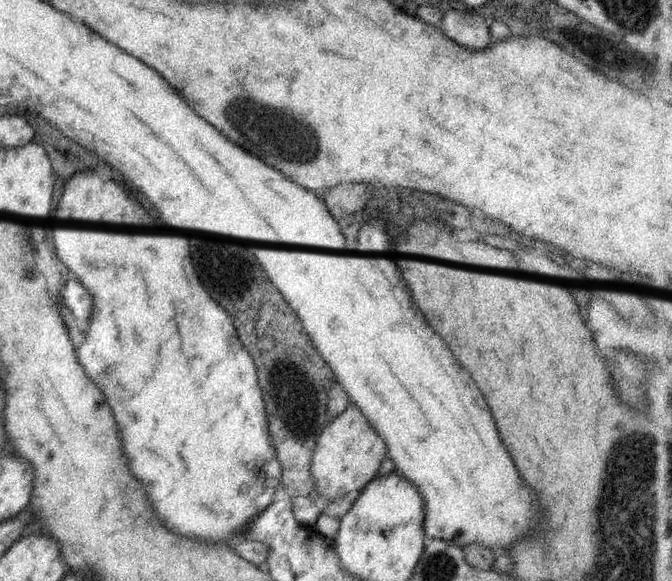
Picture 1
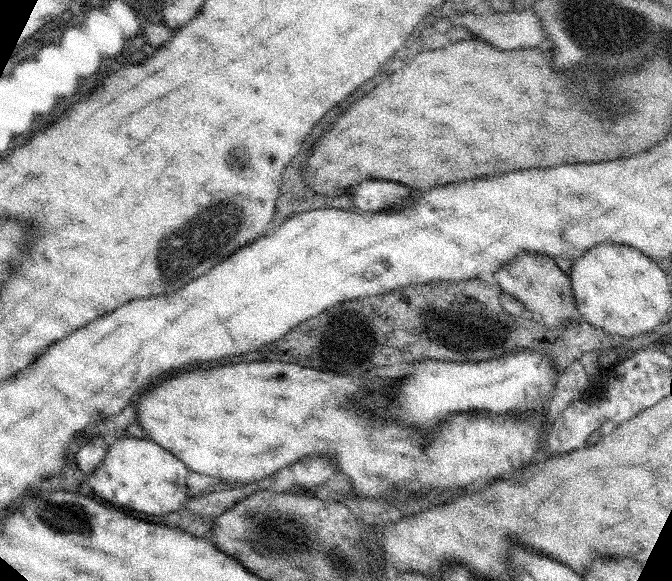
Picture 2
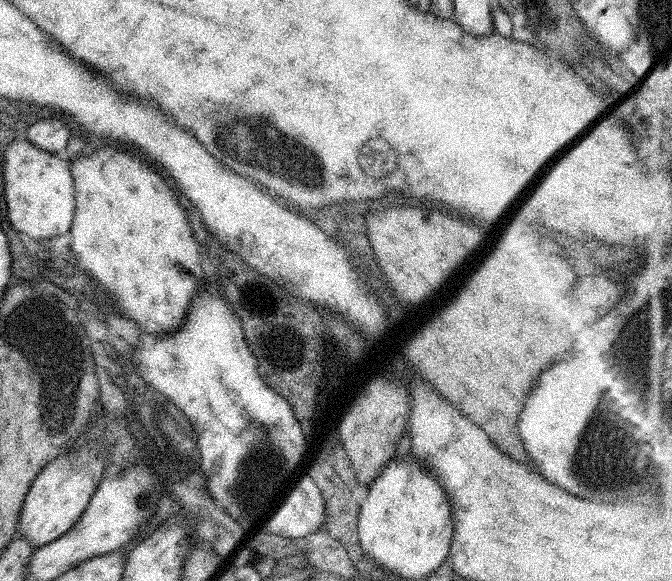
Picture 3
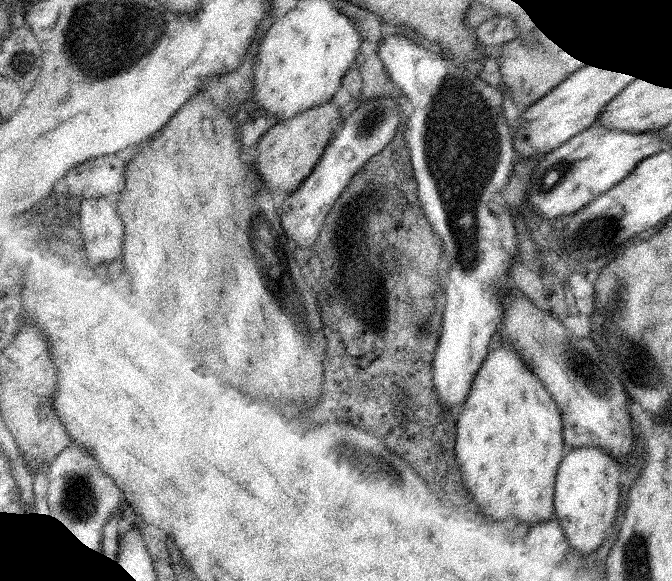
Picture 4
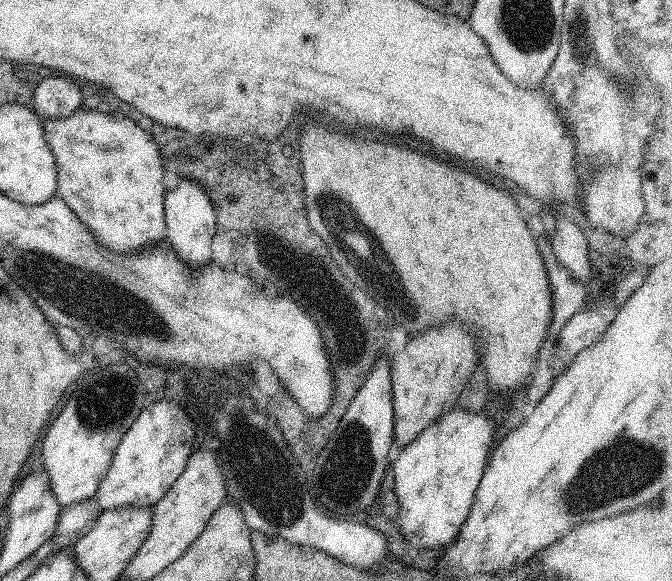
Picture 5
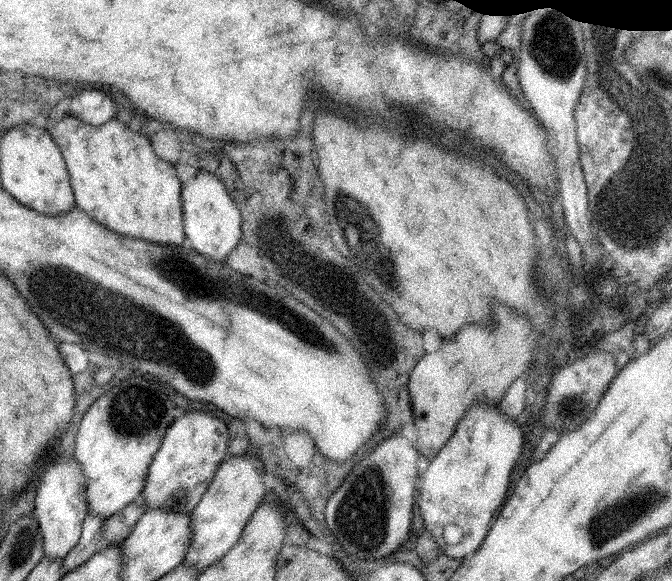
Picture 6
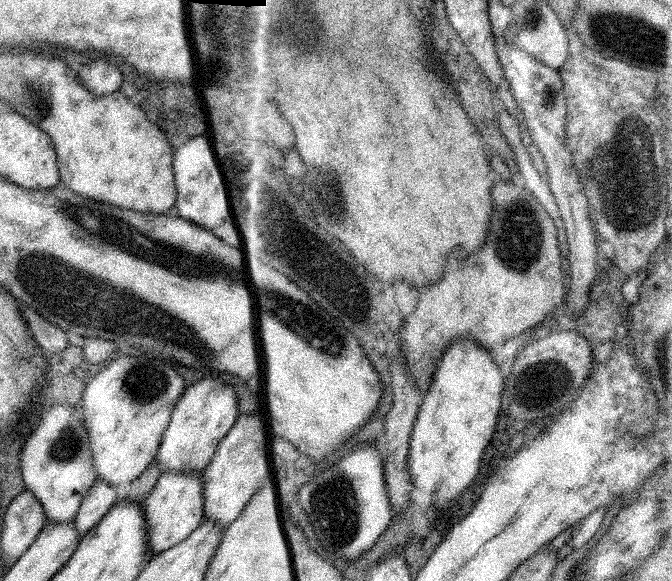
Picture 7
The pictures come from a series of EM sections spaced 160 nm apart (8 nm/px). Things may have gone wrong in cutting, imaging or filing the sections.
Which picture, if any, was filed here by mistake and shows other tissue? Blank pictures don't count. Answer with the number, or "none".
none

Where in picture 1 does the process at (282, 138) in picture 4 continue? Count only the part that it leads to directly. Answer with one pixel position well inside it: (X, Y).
(347, 455)

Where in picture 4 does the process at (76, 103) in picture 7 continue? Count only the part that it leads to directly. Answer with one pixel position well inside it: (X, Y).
(508, 440)

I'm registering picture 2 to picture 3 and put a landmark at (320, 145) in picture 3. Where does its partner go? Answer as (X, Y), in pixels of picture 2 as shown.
(203, 202)

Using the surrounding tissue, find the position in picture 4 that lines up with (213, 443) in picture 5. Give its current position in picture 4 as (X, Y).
(492, 178)

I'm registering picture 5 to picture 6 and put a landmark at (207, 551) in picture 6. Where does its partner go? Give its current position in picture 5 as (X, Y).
(188, 523)

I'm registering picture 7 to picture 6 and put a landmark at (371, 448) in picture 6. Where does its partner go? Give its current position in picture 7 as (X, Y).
(344, 424)

